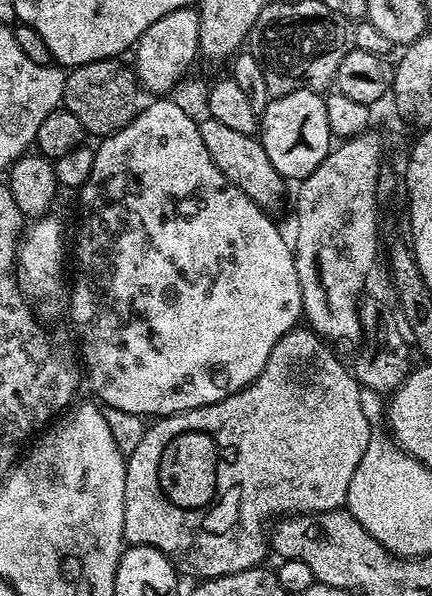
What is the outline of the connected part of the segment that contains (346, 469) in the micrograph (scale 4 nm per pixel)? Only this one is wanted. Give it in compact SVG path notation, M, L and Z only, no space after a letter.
M297 328L286 332L278 344L274 344L274 352L270 352L270 360L266 360L266 368L248 386L238 392L226 396L209 406L199 406L193 410L183 410L180 414L169 414L145 429L138 448L127 455L124 467L124 540L133 546L149 546L158 548L167 556L181 575L189 574L192 580L230 576L234 572L249 570L263 563L264 557L270 554L270 523L281 516L290 514L317 514L327 510L338 510L345 505L350 480L357 471L362 456L366 453L367 444L374 431L362 412L359 392L361 385L356 381L353 371L343 366L336 359L336 354L325 339L311 328Z

